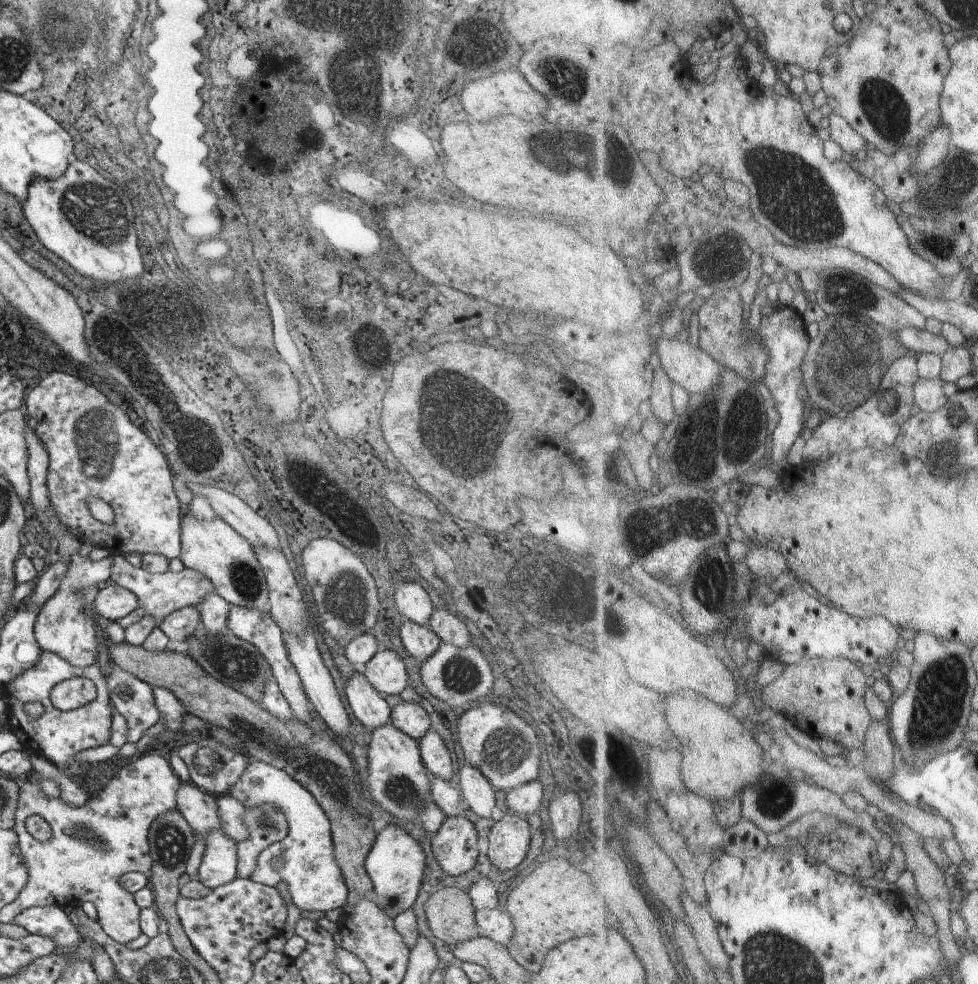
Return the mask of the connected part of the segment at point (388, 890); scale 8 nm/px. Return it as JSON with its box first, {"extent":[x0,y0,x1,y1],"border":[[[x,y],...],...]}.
{"extent":[365,825,424,920],"border":[[[388,825],[376,836],[365,861],[365,870],[373,883],[373,898],[385,916],[394,920],[412,908],[424,874],[424,858],[420,844],[397,825]]]}

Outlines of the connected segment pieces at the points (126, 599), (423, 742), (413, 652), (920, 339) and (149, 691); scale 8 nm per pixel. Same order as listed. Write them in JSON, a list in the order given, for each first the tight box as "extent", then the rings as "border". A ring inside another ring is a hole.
[{"extent":[93,583,138,621],"border":[[[116,583],[99,590],[93,602],[93,611],[104,621],[119,620],[138,607],[136,595]]]},{"extent":[419,728,453,781],"border":[[[430,728],[419,741],[419,749],[425,768],[434,776],[449,781],[452,778],[453,763],[442,738]]]},{"extent":[399,620,441,663],"border":[[[406,620],[401,628],[399,636],[404,648],[416,662],[423,663],[430,658],[441,644],[440,638],[428,627]]]},{"extent":[900,325,953,356],"border":[[[912,325],[900,330],[900,336],[902,336],[902,342],[919,356],[926,353],[943,355],[950,352],[950,348],[953,347],[952,342],[943,334],[936,334]]]},{"extent":[105,664,160,743],"border":[[[112,664],[105,674],[112,707],[129,725],[127,740],[137,743],[146,730],[160,720],[153,686],[116,664]]]}]

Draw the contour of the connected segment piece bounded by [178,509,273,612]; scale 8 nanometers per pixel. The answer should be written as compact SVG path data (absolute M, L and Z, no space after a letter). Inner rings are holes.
M189 511L180 520L181 552L178 556L186 568L204 574L228 604L272 612L271 595L254 547L220 516L196 517Z

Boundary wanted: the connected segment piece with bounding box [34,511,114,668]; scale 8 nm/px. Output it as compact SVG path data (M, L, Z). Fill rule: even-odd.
M56 511L50 516L50 520L44 524L44 528L48 530L50 538L53 539L54 548L62 556L61 560L66 562L68 559L70 564L68 564L68 570L64 574L64 580L62 580L58 592L43 604L42 612L36 618L36 624L34 624L36 642L44 653L54 653L73 666L87 668L97 662L100 635L94 629L94 620L86 614L82 590L86 590L94 584L97 585L99 582L106 582L108 578L111 578L114 555L110 554L110 556L106 556L99 561L82 558L79 551L80 540L76 538L76 534L70 528L66 528L60 522Z

